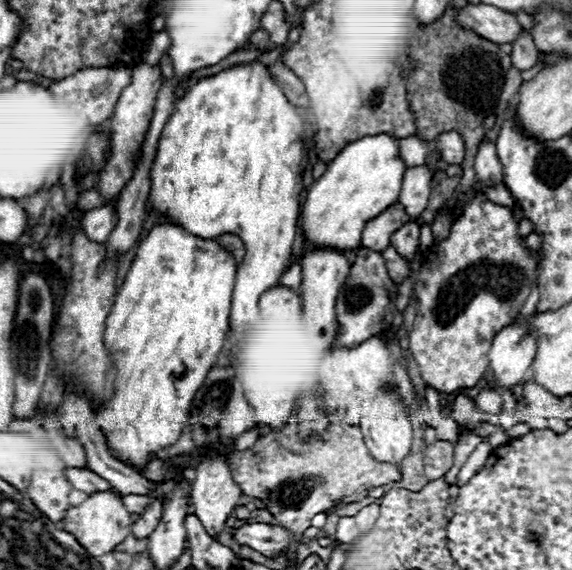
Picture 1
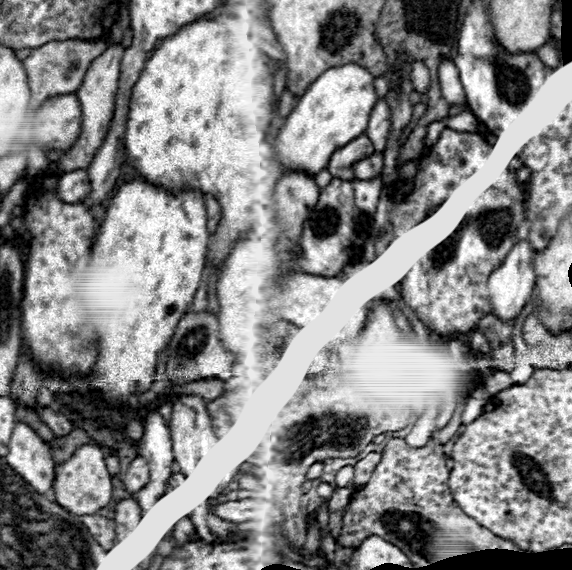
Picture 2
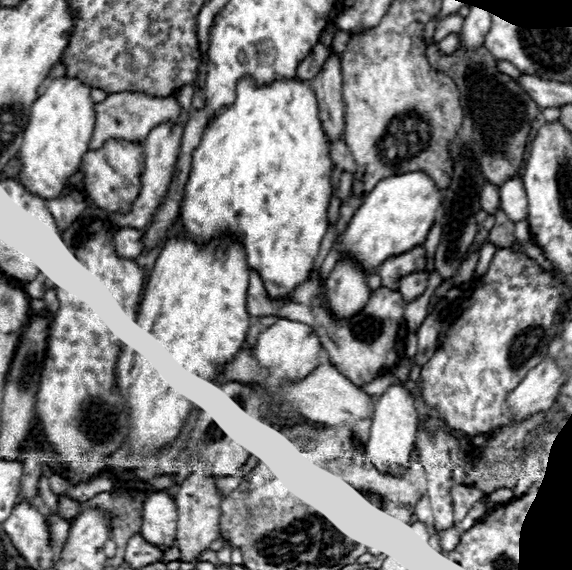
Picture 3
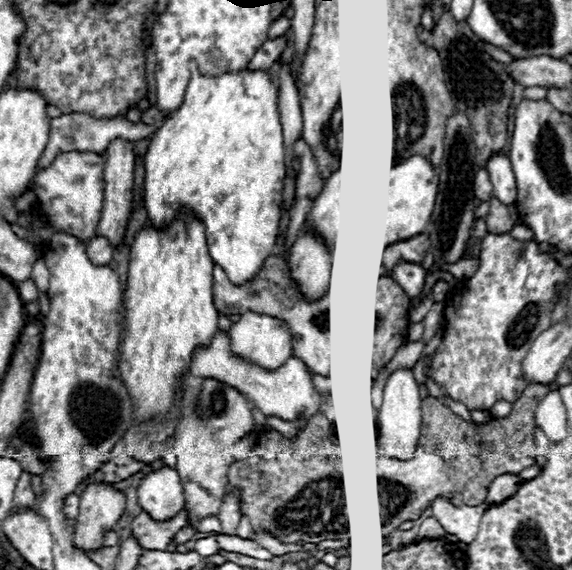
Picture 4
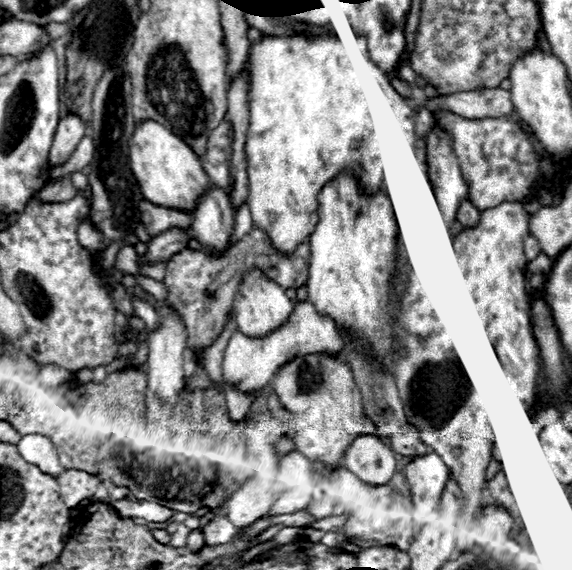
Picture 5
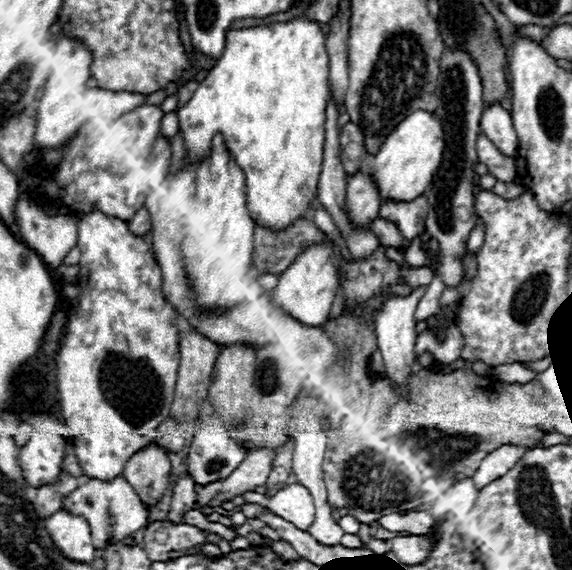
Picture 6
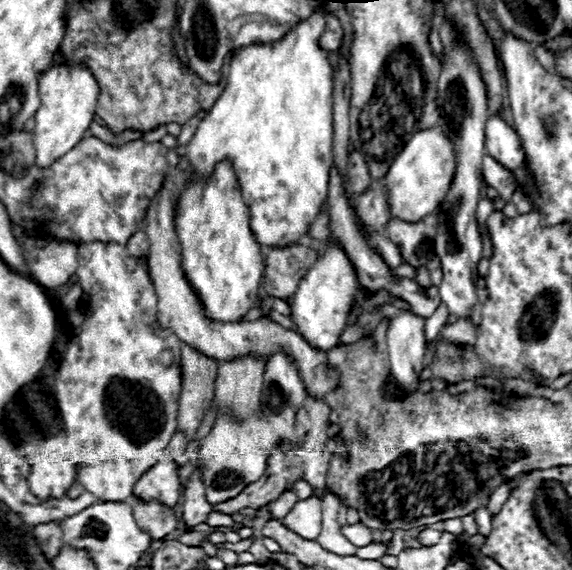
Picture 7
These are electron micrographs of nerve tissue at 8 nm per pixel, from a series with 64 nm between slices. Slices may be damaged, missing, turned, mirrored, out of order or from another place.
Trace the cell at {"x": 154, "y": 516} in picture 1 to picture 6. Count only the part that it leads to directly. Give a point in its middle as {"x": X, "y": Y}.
{"x": 253, "y": 472}

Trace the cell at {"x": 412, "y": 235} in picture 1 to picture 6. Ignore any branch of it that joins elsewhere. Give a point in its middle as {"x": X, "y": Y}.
{"x": 389, "y": 236}

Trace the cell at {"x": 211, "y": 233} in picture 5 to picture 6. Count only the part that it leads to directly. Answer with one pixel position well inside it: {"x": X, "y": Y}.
{"x": 363, "y": 198}

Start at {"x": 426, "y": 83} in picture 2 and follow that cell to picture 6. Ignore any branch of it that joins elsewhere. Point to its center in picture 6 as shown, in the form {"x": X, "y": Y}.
{"x": 504, "y": 169}

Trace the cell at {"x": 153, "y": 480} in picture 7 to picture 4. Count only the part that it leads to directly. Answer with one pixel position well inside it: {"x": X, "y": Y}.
{"x": 101, "y": 506}

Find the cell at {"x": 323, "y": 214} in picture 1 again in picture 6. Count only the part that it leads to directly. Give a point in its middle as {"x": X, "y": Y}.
{"x": 406, "y": 164}

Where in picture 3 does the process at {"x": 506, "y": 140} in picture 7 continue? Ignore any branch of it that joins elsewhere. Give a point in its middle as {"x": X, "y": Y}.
{"x": 514, "y": 197}

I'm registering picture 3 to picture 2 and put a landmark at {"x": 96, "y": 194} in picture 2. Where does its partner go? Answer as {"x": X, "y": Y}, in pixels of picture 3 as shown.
{"x": 143, "y": 254}

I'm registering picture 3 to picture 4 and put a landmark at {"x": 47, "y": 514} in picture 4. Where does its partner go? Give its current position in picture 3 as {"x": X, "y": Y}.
{"x": 49, "y": 520}

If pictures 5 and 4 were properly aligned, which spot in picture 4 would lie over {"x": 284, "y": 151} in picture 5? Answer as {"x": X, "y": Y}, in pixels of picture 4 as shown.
{"x": 245, "y": 175}

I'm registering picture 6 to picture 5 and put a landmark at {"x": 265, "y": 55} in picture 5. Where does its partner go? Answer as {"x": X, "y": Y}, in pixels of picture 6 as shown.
{"x": 308, "y": 49}

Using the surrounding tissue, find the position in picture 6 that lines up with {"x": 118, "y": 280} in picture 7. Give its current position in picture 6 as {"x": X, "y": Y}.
{"x": 120, "y": 254}

